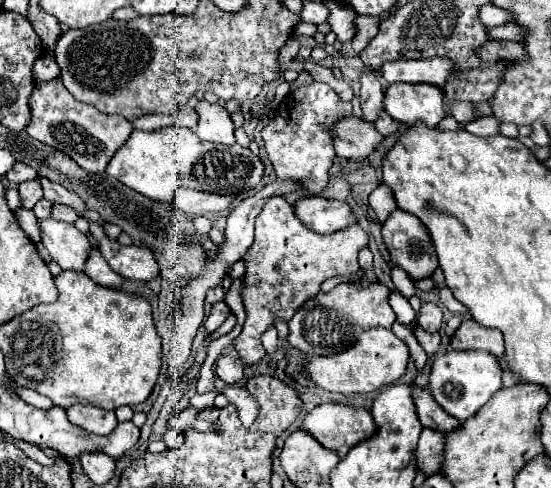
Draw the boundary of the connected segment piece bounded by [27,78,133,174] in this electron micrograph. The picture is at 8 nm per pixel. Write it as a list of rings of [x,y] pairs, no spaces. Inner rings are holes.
[[[57,78],[51,82],[37,84],[33,88],[29,108],[31,108],[31,124],[27,126],[27,134],[43,144],[61,150],[71,160],[75,160],[83,170],[95,174],[105,172],[109,160],[125,144],[125,140],[133,130],[129,120],[125,120],[123,116],[101,114],[95,106],[75,100]]]

